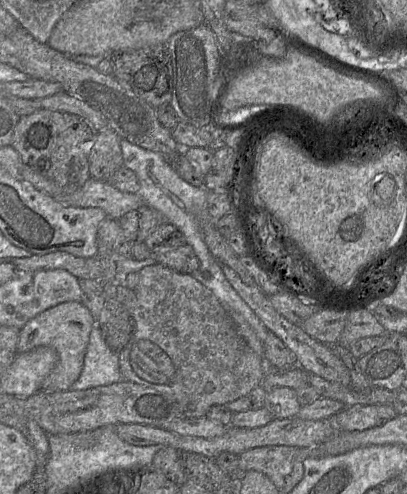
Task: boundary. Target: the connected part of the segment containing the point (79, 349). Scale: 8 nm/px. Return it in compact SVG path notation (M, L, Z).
M70 301L51 307L29 320L19 331L17 354L31 351L40 346L52 347L58 354L58 363L42 383L40 391L70 390L79 378L96 319L82 302Z

